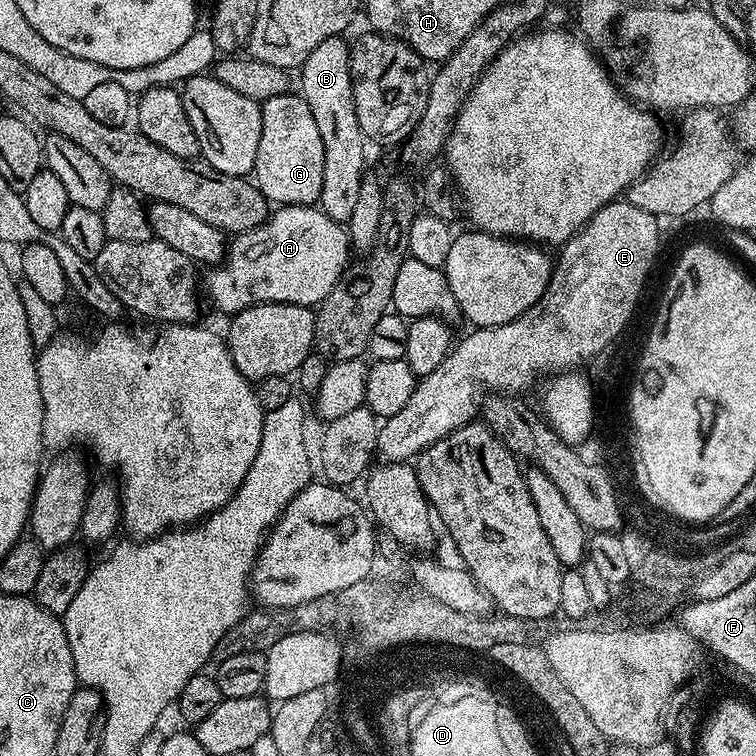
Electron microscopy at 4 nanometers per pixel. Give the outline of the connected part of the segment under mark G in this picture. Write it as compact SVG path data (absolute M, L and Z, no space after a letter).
M286 91L281 96L263 101L260 117L262 134L258 138L254 169L256 188L272 206L315 205L322 194L324 151L322 134L318 134L318 125L314 122L310 106L303 96Z

